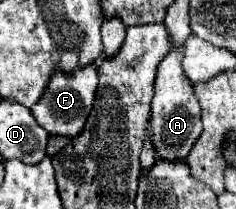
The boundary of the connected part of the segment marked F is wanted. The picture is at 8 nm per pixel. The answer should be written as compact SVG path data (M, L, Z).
M95 64L83 66L81 70L73 70L73 74L53 72L53 78L49 80L45 94L39 98L37 104L31 106L31 114L49 134L75 138L87 122L87 116L95 100L95 90L97 90L97 66Z

